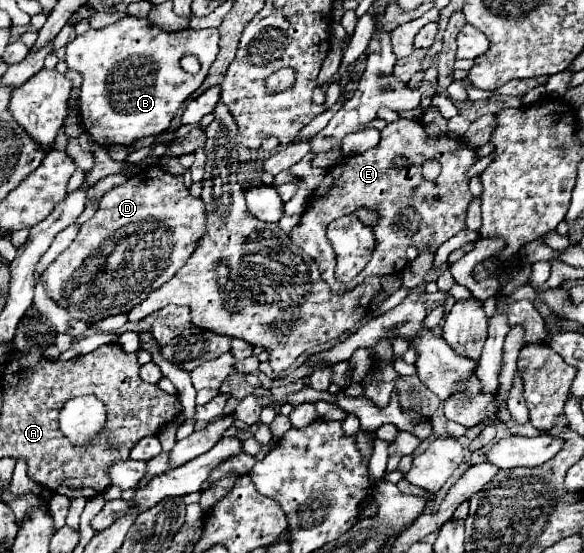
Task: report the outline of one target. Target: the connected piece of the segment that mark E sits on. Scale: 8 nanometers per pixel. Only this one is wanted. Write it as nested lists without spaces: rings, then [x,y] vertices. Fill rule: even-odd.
[[[398,120],[394,124],[388,124],[382,130],[382,140],[378,146],[366,150],[364,154],[346,156],[342,158],[342,162],[338,162],[332,170],[326,172],[324,180],[316,188],[312,204],[302,214],[298,226],[290,232],[290,238],[296,246],[300,246],[316,260],[322,280],[328,282],[328,286],[338,294],[352,290],[368,276],[386,276],[392,272],[400,272],[408,264],[406,248],[410,244],[414,244],[418,250],[438,250],[442,242],[464,230],[466,208],[472,200],[466,172],[476,160],[476,150],[468,148],[462,140],[456,142],[448,136],[442,136],[440,140],[428,138],[424,134],[422,122],[418,120]],[[396,156],[408,158],[408,174],[390,170],[390,162]],[[436,156],[440,156],[442,174],[434,182],[430,182],[422,176],[422,164],[428,158]],[[360,206],[366,206],[380,214],[380,222],[374,226],[376,248],[366,268],[352,282],[340,284],[334,278],[336,254],[328,238],[324,240],[326,226],[340,216],[352,214]]]

